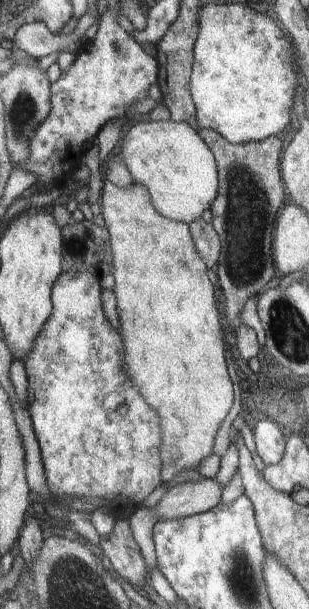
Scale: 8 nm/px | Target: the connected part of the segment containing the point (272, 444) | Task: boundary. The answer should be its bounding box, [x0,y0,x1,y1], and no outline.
[254,419,286,466]

